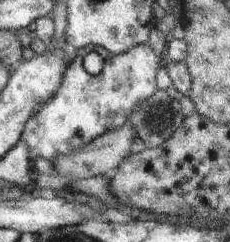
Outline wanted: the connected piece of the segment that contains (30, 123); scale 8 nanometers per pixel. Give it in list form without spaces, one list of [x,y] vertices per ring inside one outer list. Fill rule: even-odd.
[[[148,44],[135,45],[135,48],[119,54],[111,54],[104,48],[93,45],[80,48],[67,67],[67,72],[65,72],[56,93],[46,103],[43,103],[25,123],[21,139],[27,143],[31,163],[35,162],[36,156],[42,156],[50,161],[59,155],[65,156],[107,131],[117,130],[127,124],[128,114],[131,114],[133,107],[157,92],[155,76],[160,69],[159,62],[159,56]],[[89,52],[97,52],[104,59],[104,68],[98,75],[87,73],[83,67],[83,57]]]

